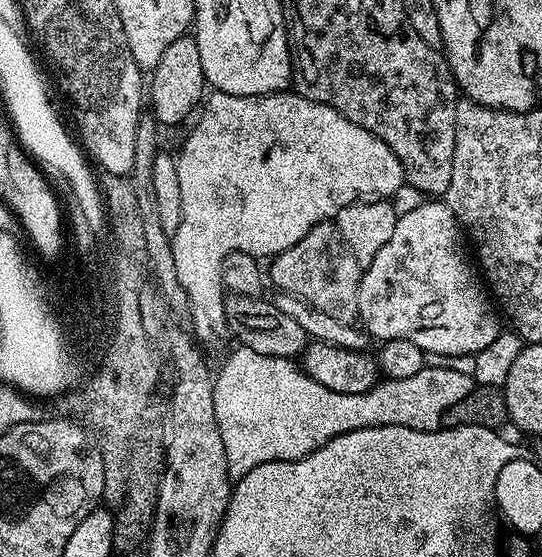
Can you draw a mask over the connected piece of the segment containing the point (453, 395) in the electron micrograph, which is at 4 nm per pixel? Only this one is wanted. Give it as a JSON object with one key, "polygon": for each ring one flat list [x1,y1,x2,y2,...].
{"polygon":[[237,345,235,349,227,358,220,374,217,373,212,389,215,422,222,437,228,474,234,480,246,476,246,472,250,472,250,468,258,468,258,464,293,462,304,458,334,436,354,432,358,428,405,426,415,430,441,429,443,413,457,404,458,400,469,396,474,387,471,374,456,372,451,368,424,365,422,372,418,372,415,376,406,376,406,380,384,378,366,392,357,394,334,392,330,388,322,388,322,384,318,384,318,380,304,373,295,361,262,356,241,345]]}

